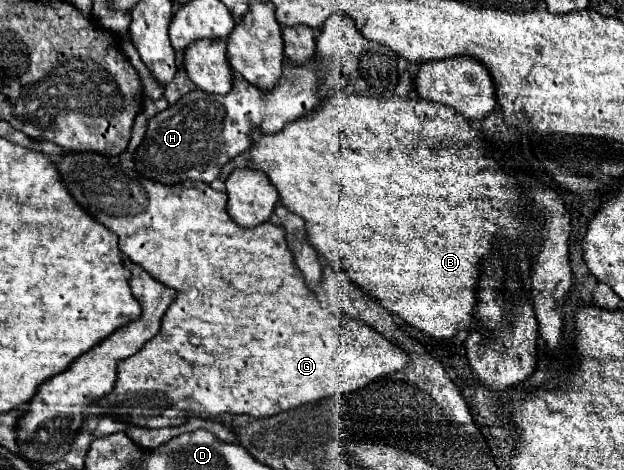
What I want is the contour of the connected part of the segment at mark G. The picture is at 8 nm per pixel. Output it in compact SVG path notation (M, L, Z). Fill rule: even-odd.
M70 152L70 154L64 154L64 156L60 156L56 160L56 168L58 168L60 178L66 184L68 192L72 194L72 198L96 222L104 224L106 228L110 228L112 232L118 234L120 248L122 248L124 256L128 256L134 264L142 266L150 276L154 276L154 280L160 280L164 286L176 290L176 298L170 304L168 312L164 314L162 328L160 328L158 334L146 342L140 352L136 352L134 356L118 362L116 386L114 386L114 390L110 394L106 394L98 402L102 416L112 416L112 418L118 418L124 424L140 426L140 428L162 428L160 420L152 420L154 406L158 406L160 410L166 410L166 408L178 410L176 412L178 418L176 420L168 420L174 426L176 424L180 426L186 418L192 418L192 416L214 418L214 416L220 416L220 414L248 414L248 416L254 416L254 418L268 418L272 414L280 414L284 410L292 410L292 408L308 404L308 402L316 402L316 400L326 398L326 396L346 394L346 392L364 388L364 384L376 380L378 376L386 376L388 372L396 372L396 368L404 368L404 352L396 344L392 344L390 340L386 340L378 332L370 330L370 326L366 326L366 324L362 324L358 320L346 318L346 316L338 318L338 316L334 316L332 312L328 312L326 308L322 308L318 304L314 292L308 290L302 272L294 264L294 256L290 254L290 250L286 246L284 230L278 224L264 222L264 224L254 226L254 228L242 228L236 222L232 222L232 218L224 210L224 206L226 206L226 194L224 192L212 190L204 182L182 182L182 184L166 186L166 184L150 180L150 184L148 184L148 178L142 178L142 174L138 174L134 170L128 170L128 168L122 168L122 164L118 160L108 158L104 154L96 154L96 152Z

